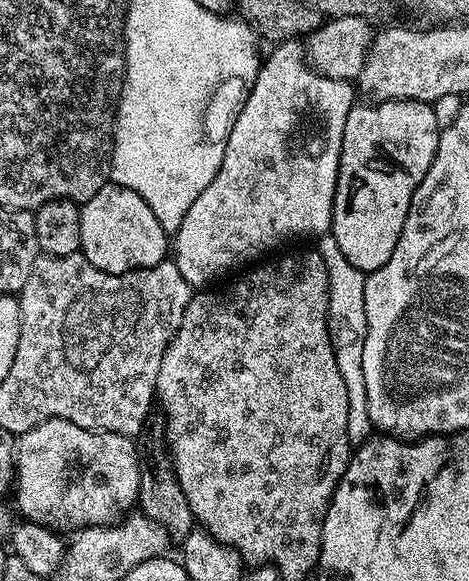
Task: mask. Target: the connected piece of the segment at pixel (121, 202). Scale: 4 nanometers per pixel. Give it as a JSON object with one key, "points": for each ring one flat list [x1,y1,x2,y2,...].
{"points":[[107,182,92,199,81,205,80,238,82,239,81,255,92,262,100,270,108,274,122,276,125,272,134,272,137,268,156,268,167,259,168,233,160,226,156,214,152,214,152,206,136,194,136,190,125,188,113,182]]}

